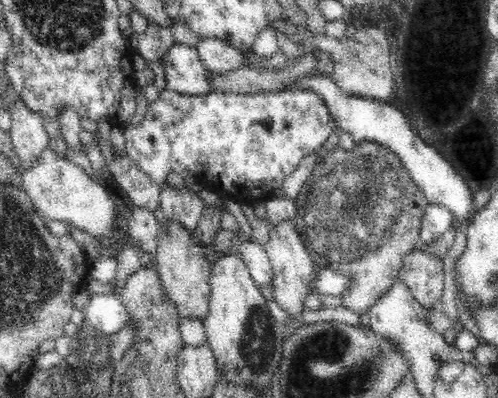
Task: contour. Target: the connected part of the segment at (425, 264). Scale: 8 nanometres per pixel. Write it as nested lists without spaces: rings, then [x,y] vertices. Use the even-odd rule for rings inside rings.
[[[415,249],[403,258],[398,279],[425,308],[438,305],[444,290],[442,256]]]

